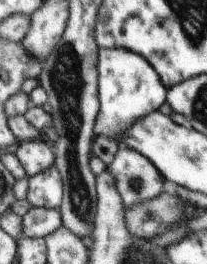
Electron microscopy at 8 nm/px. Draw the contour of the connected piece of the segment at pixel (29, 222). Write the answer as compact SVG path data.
M33 208L23 217L23 238L48 238L64 226L61 211Z

